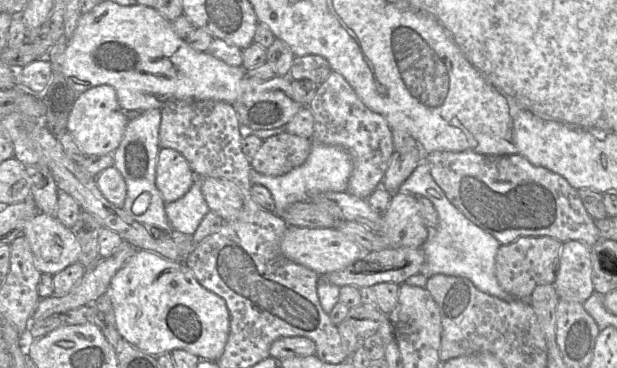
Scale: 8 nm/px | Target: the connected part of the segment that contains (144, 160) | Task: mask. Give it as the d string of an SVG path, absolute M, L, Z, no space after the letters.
M153 108L129 120L119 146L113 153L113 166L123 176L127 194L123 210L136 222L171 233L172 228L165 212L165 202L156 187L156 165L159 144L161 108Z

